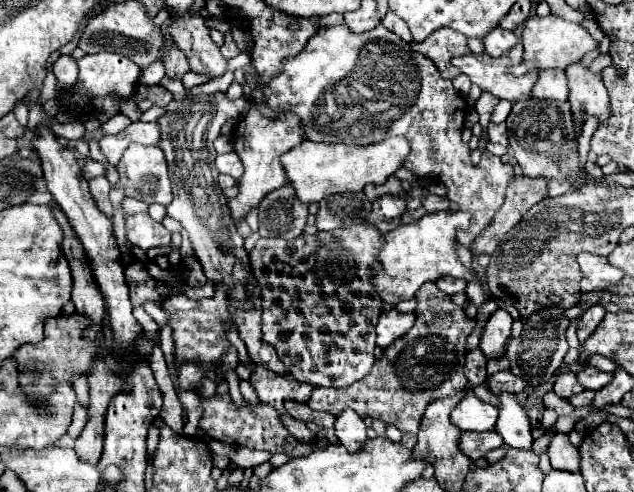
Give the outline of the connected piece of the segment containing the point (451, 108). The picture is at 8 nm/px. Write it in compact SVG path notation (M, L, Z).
M346 25L320 27L320 29L316 31L316 35L308 41L308 45L304 47L304 53L298 53L296 57L284 59L284 71L282 71L278 77L274 77L266 87L264 87L260 81L258 81L258 85L262 87L264 97L266 97L268 105L272 105L272 109L292 111L292 113L296 113L296 115L302 119L302 129L304 129L304 133L306 133L306 139L310 139L310 141L322 141L322 143L348 143L348 145L370 145L370 143L376 143L376 141L386 139L386 137L390 137L390 135L404 135L404 137L410 141L410 147L412 147L410 157L404 159L404 167L408 167L410 171L414 171L418 177L438 177L438 179L446 185L446 189L448 189L448 193L446 193L448 199L450 199L450 209L448 209L448 211L470 211L470 213L472 213L472 225L470 225L470 229L468 229L466 233L464 233L464 231L458 231L458 243L464 245L468 251L472 251L472 245L474 245L476 237L492 223L492 217L496 215L496 211L498 211L500 205L504 203L504 191L506 191L506 187L508 187L508 181L514 177L512 165L504 165L504 163L500 161L500 157L488 151L482 153L481 160L476 165L478 167L472 165L472 161L470 161L470 147L468 147L467 143L462 143L462 139L460 139L460 131L464 128L464 119L466 115L466 101L464 101L464 97L458 95L458 93L454 91L452 81L442 79L442 75L438 73L436 65L434 65L432 61L428 61L428 57L416 53L416 51L410 47L410 43L404 43L400 37L396 37L396 33L388 31L388 29L382 27L382 25L378 25L378 27L370 29L370 31L364 31L364 33L352 33Z

